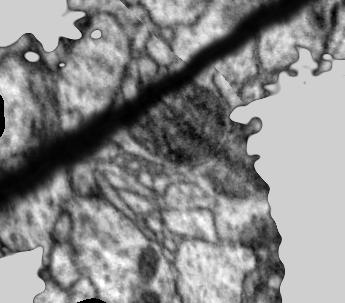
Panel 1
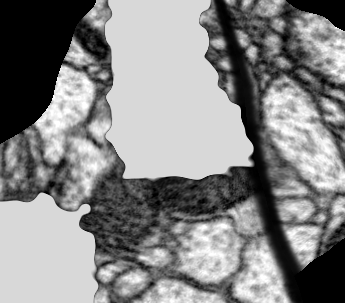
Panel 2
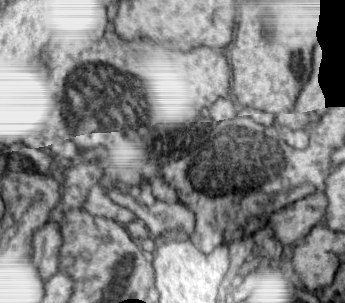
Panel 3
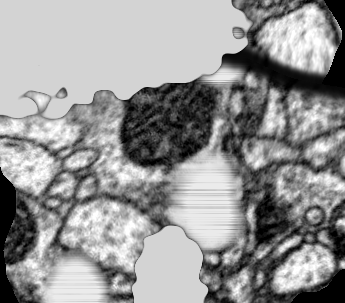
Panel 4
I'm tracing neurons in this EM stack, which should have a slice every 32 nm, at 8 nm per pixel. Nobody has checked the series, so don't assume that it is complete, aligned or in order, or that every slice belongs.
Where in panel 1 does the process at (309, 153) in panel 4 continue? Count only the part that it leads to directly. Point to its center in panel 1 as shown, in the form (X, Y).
(61, 269)

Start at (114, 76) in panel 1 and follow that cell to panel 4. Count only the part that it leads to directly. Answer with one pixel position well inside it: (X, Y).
(134, 240)

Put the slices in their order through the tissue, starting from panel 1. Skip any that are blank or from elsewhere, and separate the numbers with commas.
1, 2, 3, 4

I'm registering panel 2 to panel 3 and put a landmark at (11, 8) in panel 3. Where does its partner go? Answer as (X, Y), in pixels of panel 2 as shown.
(328, 136)

